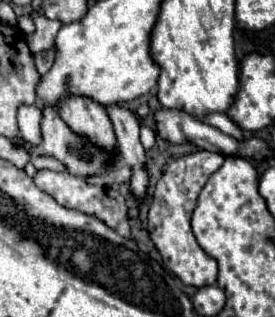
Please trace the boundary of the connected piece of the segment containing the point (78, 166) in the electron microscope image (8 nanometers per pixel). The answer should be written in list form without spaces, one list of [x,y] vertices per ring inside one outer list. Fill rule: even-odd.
[[[43,108],[41,132],[43,132],[43,140],[39,144],[17,144],[17,146],[27,150],[31,158],[35,158],[35,156],[57,158],[67,168],[67,172],[73,176],[79,176],[79,178],[97,176],[97,174],[109,170],[119,158],[119,148],[113,152],[103,152],[103,148],[95,148],[95,144],[91,144],[91,140],[83,140],[83,136],[75,136],[75,132],[71,132],[71,128],[67,128],[67,124],[63,124],[63,120],[59,120],[59,114],[53,108]]]

